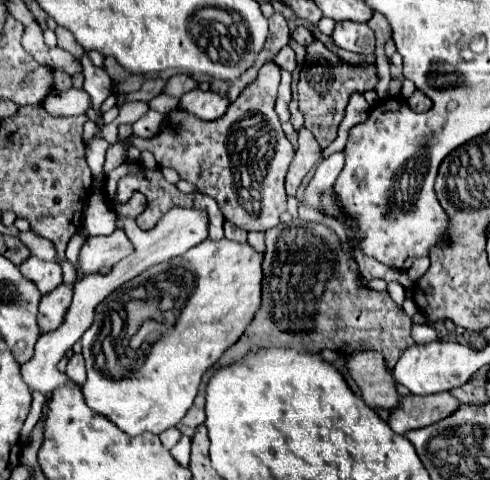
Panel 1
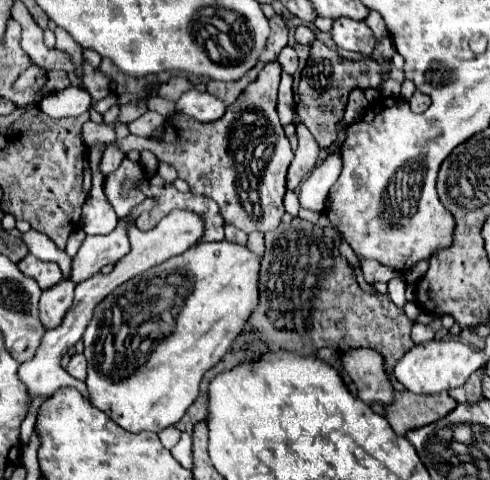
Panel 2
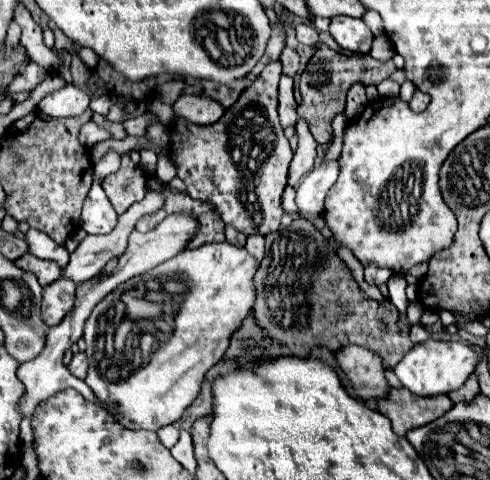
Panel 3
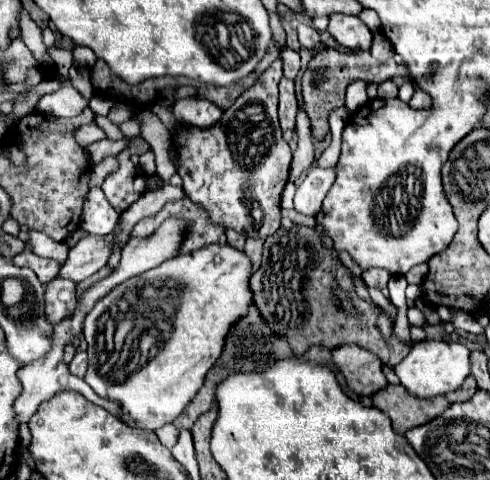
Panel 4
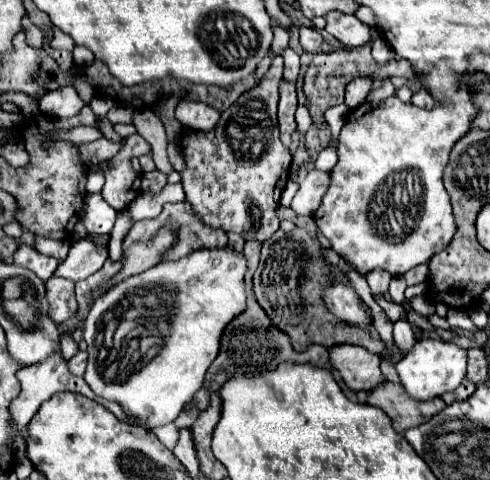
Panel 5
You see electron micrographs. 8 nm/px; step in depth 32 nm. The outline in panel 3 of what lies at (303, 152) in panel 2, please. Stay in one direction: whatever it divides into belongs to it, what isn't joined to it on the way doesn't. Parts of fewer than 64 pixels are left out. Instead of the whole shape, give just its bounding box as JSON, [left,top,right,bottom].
[288,118,316,188]

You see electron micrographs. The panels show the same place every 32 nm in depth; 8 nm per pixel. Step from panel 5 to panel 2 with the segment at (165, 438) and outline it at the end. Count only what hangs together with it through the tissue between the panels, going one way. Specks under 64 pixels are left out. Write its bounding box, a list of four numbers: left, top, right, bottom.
[158,426,180,448]

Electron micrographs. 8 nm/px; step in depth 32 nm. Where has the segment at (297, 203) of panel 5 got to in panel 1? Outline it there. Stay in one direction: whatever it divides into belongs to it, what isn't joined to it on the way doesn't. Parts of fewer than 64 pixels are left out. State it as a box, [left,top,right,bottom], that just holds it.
[302,152,344,210]

